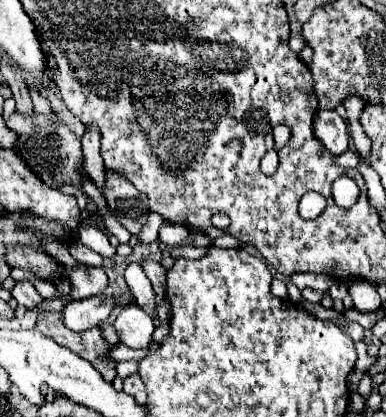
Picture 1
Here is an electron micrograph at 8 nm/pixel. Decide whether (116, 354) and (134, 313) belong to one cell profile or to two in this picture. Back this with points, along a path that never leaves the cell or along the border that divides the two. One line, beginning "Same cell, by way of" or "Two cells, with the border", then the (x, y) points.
Two cells, with the border (119, 342), (123, 343), (125, 346), (128, 346), (130, 347), (130, 349), (133, 350), (148, 349)

